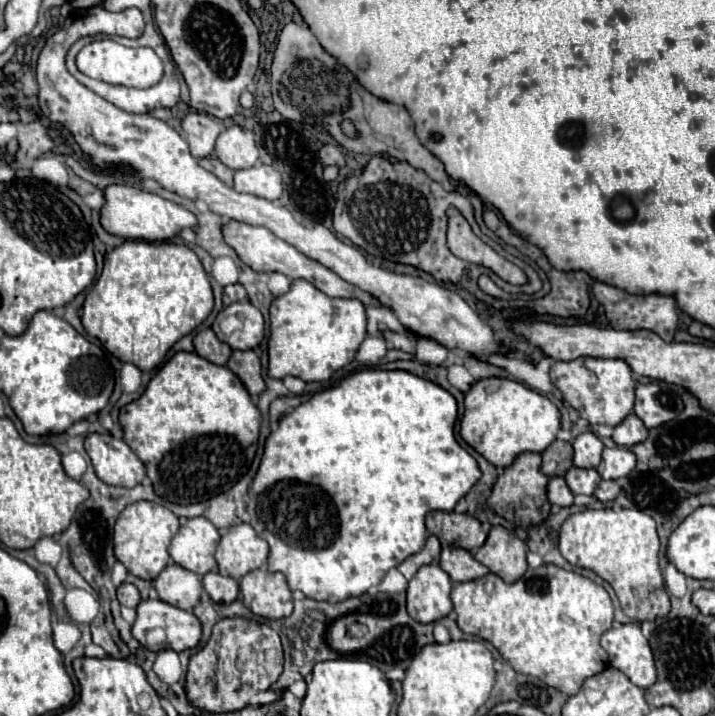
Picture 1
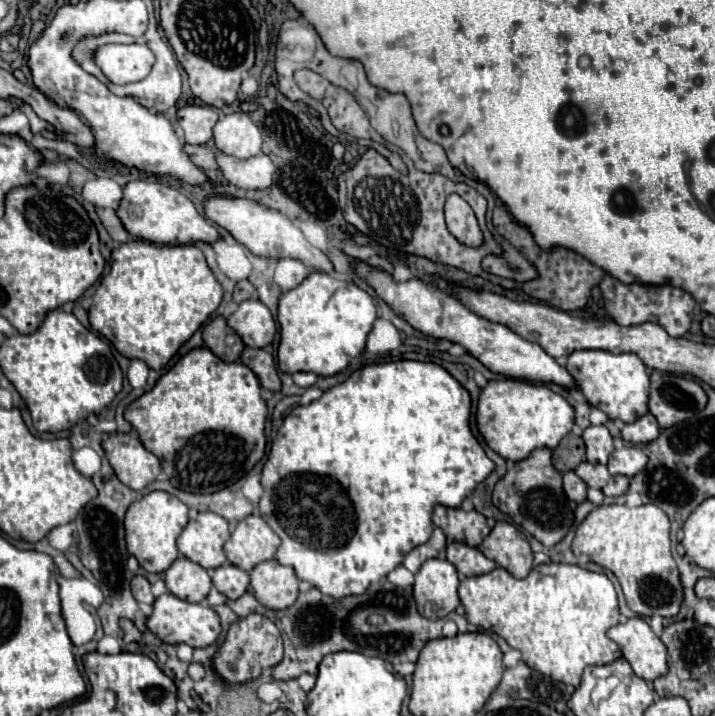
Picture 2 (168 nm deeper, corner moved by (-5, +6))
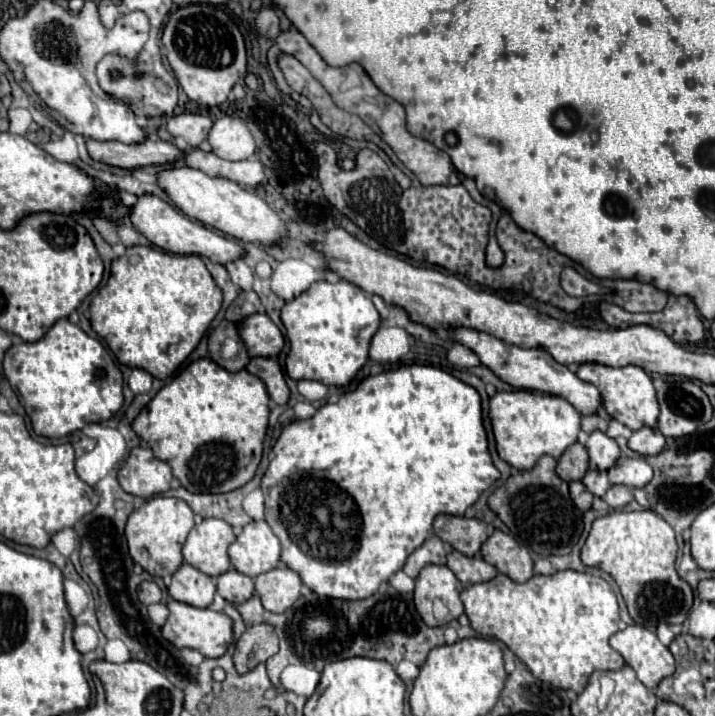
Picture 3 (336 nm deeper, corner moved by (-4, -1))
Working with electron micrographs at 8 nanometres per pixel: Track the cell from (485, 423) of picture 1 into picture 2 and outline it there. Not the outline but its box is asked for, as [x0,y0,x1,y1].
[476,380,574,462]

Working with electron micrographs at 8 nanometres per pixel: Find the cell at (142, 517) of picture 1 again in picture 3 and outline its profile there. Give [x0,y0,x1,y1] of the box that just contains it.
[125,495,195,577]

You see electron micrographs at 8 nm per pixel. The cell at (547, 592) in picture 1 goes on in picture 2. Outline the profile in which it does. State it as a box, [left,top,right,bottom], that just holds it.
[458,562,622,688]

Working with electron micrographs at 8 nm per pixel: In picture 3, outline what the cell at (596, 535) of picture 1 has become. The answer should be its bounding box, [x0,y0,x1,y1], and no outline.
[581,511,693,627]

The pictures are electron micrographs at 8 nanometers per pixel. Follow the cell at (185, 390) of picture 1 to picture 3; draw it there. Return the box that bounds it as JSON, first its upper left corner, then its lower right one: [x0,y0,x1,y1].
[133,357,269,493]

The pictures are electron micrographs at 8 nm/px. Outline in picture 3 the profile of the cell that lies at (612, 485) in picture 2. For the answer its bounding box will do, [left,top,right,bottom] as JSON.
[603,485,633,509]

